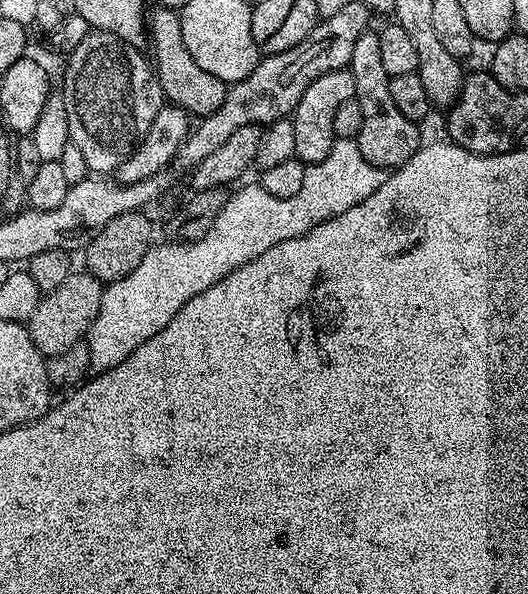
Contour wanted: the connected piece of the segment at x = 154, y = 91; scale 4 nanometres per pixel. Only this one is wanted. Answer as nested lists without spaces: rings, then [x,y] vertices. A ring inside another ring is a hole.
[[[89,30],[88,36],[67,56],[68,68],[64,71],[62,94],[66,105],[66,117],[70,121],[70,141],[78,145],[89,172],[112,173],[131,157],[140,139],[146,137],[158,109],[165,106],[164,91],[156,79],[155,70],[149,60],[126,41],[105,31]]]

